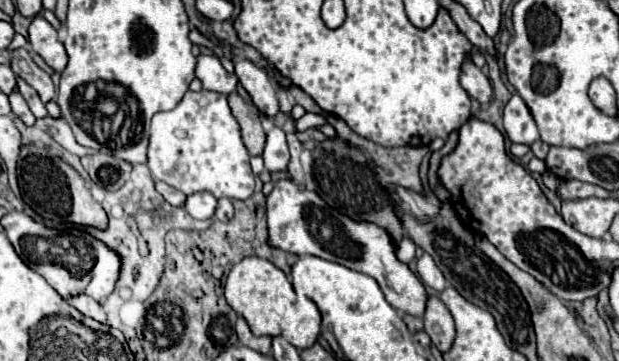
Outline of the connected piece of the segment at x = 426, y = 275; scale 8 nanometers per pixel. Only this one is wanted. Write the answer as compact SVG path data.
M423 253L419 259L417 259L417 273L421 277L421 281L427 285L427 287L433 287L435 291L443 291L447 281L445 277L441 275L441 271L437 269L435 261L431 259L431 255Z

